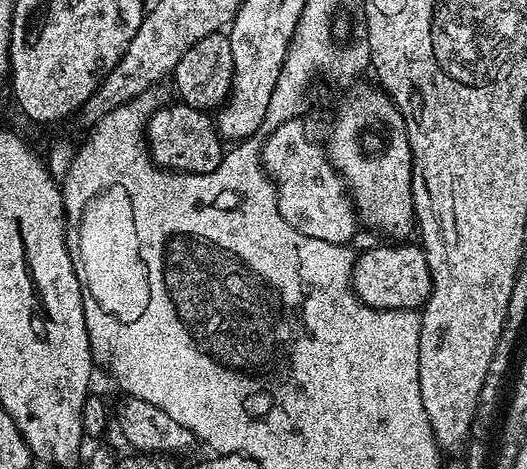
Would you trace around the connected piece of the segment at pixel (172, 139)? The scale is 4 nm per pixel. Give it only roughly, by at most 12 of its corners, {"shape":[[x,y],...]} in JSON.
{"shape":[[158,105],[144,131],[150,158],[183,174],[227,156],[216,121]]}

